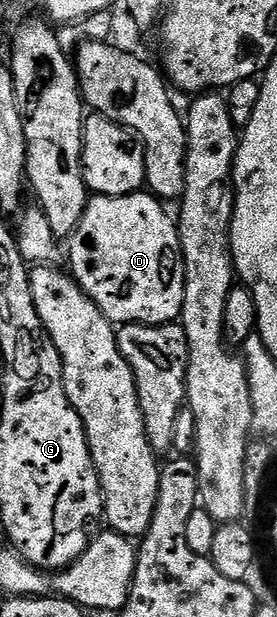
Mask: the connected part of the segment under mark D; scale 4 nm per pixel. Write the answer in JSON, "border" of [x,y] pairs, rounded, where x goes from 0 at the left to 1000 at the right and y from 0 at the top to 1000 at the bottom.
{"border":[[[531,308],[451,318],[336,316],[242,391],[238,428],[256,446],[408,527],[646,520],[664,488],[664,413],[639,358],[617,357],[588,335]]]}

